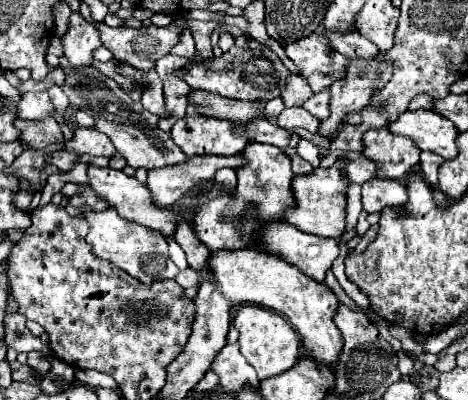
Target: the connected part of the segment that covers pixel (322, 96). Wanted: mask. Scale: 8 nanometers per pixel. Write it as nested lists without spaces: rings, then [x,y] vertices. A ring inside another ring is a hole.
[[[326,89],[326,91],[314,93],[302,107],[322,121],[322,119],[328,117],[328,103],[330,103],[330,91]]]

